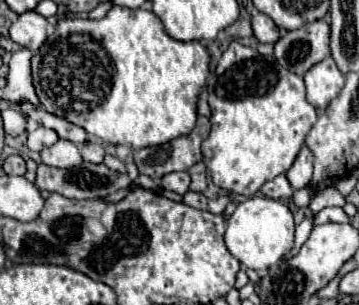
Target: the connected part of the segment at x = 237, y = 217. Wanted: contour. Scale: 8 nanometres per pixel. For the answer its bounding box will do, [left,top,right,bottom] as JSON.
[225,197,295,271]

